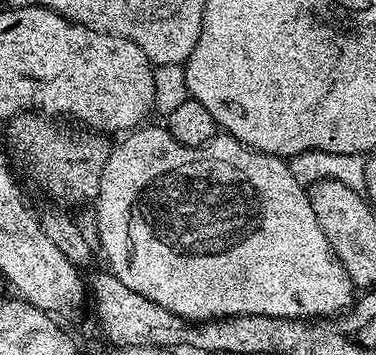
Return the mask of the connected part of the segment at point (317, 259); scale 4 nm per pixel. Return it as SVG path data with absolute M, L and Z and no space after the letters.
M161 124L139 127L127 132L117 146L111 148L108 159L102 168L96 208L98 210L100 253L106 256L109 272L114 274L124 287L132 291L140 291L152 303L160 303L176 315L180 315L191 323L195 321L213 321L216 317L239 317L240 315L268 315L269 317L297 317L299 319L330 319L342 315L356 301L356 287L334 254L328 235L320 227L320 219L316 211L312 211L312 203L307 186L298 180L289 164L282 157L273 157L267 153L258 153L235 137L216 136L204 147L184 147L171 135L169 129Z

